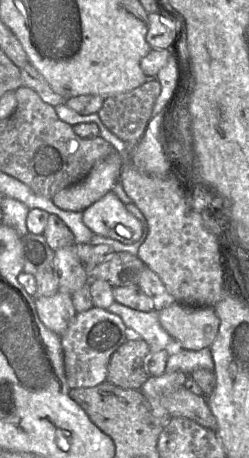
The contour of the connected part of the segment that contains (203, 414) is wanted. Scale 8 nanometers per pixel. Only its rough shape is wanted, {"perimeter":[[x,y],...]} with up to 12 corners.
{"perimeter":[[184,386],[165,394],[171,417],[185,417],[215,432],[207,398]]}

